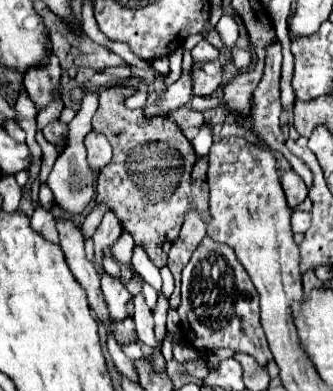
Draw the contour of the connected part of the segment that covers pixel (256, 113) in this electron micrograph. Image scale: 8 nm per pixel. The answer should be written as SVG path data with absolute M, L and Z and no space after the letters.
M276 38L270 46L266 46L264 74L262 74L262 80L260 80L258 88L254 90L254 110L252 110L252 114L250 114L250 116L252 116L252 122L254 122L254 132L264 140L264 144L266 144L268 150L280 152L280 154L290 162L290 166L294 168L294 172L298 172L298 174L304 178L306 186L312 188L312 180L314 180L312 170L306 168L306 164L304 164L300 158L296 158L296 156L286 148L286 144L284 144L284 134L282 134L282 130L280 130L280 120L278 120L278 116L280 116L280 112L282 112L282 106L280 106L280 66L282 66L282 44L280 44L280 40Z

